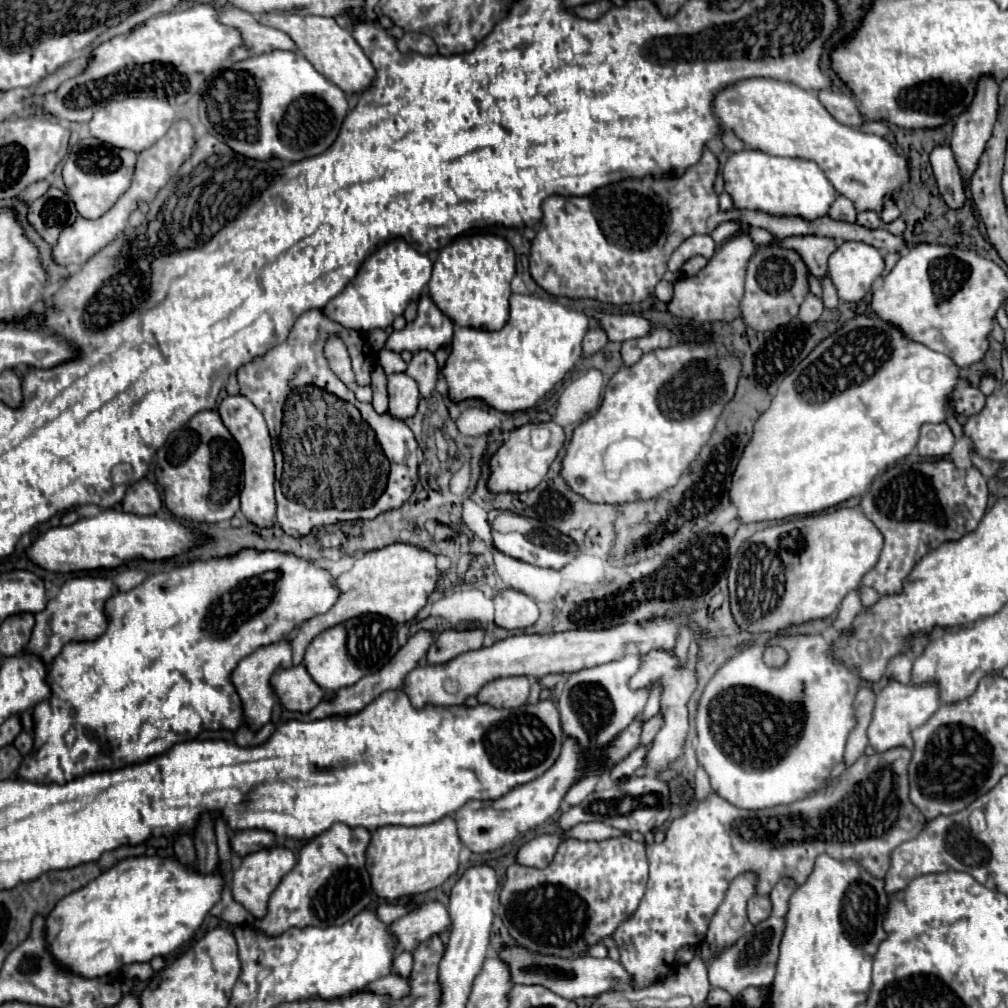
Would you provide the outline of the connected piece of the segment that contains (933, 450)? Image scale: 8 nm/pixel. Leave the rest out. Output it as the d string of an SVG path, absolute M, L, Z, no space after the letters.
M924 424L920 428L918 454L922 458L944 458L954 446L954 436L946 424Z

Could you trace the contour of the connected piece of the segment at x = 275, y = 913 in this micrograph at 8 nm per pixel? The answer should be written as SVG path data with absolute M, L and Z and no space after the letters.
M334 824L328 832L312 838L300 850L294 870L288 872L272 892L266 916L254 920L254 930L266 936L280 936L288 928L340 926L368 908L374 898L370 890L370 876L364 866L368 840L368 830L344 828L344 824Z

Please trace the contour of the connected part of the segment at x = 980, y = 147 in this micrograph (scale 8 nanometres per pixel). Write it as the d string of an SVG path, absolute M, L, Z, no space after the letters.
M980 80L980 88L976 90L976 100L972 102L972 108L968 108L968 112L964 112L964 116L958 116L954 122L950 148L954 152L954 160L956 160L960 176L964 180L972 178L972 174L978 168L980 156L984 154L984 148L986 148L988 140L992 138L992 128L994 128L996 110L998 110L996 96L998 96L998 84L992 84L992 80Z

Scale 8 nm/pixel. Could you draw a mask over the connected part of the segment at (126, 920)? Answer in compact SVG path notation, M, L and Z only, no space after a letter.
M140 856L120 860L114 868L102 872L84 888L64 896L54 906L54 910L46 916L46 950L62 970L82 978L106 976L124 964L150 962L154 956L166 956L192 938L204 916L220 900L222 886L224 878L220 872L214 876L200 876L198 872L190 872L174 858Z

